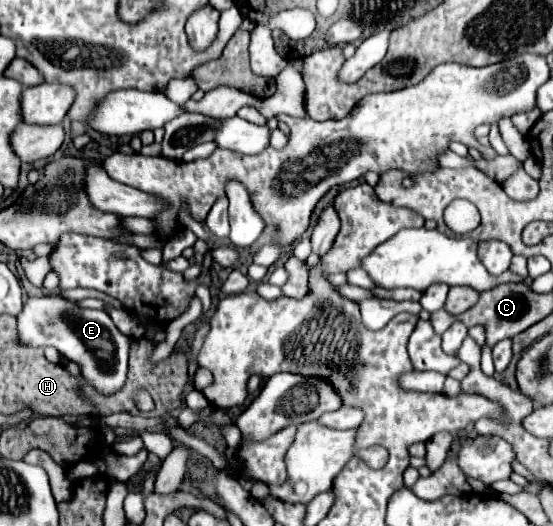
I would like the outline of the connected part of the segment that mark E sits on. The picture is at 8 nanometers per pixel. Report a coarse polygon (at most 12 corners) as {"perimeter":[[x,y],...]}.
{"perimeter":[[38,296],[16,316],[22,346],[56,348],[104,396],[124,384],[130,338],[108,312]]}

